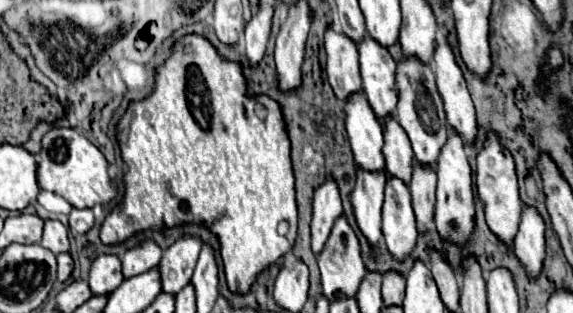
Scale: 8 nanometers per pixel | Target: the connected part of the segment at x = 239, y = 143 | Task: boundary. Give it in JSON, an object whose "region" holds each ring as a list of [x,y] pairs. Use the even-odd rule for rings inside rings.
{"region":[[[190,33],[184,35],[180,41],[174,43],[170,57],[164,61],[162,67],[156,69],[156,87],[154,91],[142,99],[142,101],[130,101],[128,109],[124,111],[122,119],[116,125],[118,129],[118,145],[122,151],[122,161],[126,163],[128,171],[124,173],[124,199],[122,203],[118,203],[108,217],[102,223],[100,229],[100,239],[104,245],[114,245],[120,243],[128,237],[132,237],[138,231],[150,229],[150,227],[174,227],[174,225],[182,225],[182,223],[206,223],[220,239],[220,251],[222,251],[222,261],[224,261],[224,271],[226,271],[226,281],[230,291],[238,291],[238,293],[248,293],[250,285],[254,283],[254,279],[258,277],[258,273],[262,269],[266,269],[268,265],[272,265],[274,261],[278,261],[286,251],[292,249],[294,239],[296,239],[296,197],[294,197],[294,175],[292,175],[292,163],[290,163],[290,139],[286,133],[286,123],[282,117],[282,109],[280,105],[270,99],[268,95],[254,95],[248,97],[246,95],[246,77],[242,73],[240,63],[236,61],[228,61],[222,55],[218,55],[218,51],[214,49],[214,45],[198,35],[198,33]],[[280,221],[288,221],[288,235],[280,235],[278,233],[278,223]]]}

